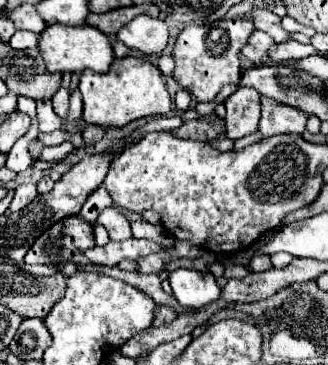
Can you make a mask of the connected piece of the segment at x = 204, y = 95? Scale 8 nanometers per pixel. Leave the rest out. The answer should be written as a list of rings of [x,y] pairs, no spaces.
[[[219,19],[213,21],[211,25],[185,27],[177,37],[173,49],[173,59],[175,59],[173,79],[183,89],[187,89],[197,101],[201,103],[213,101],[225,85],[239,83],[241,77],[239,53],[247,45],[253,31],[255,25],[251,19]]]

